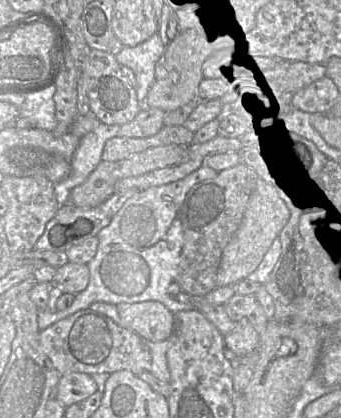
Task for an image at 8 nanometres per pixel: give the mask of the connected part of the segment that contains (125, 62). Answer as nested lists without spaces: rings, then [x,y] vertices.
[[[155,33],[145,42],[135,47],[123,47],[115,55],[120,65],[129,67],[136,76],[136,94],[142,107],[148,91],[155,82],[155,65],[164,55],[166,44],[162,41],[158,33]]]

